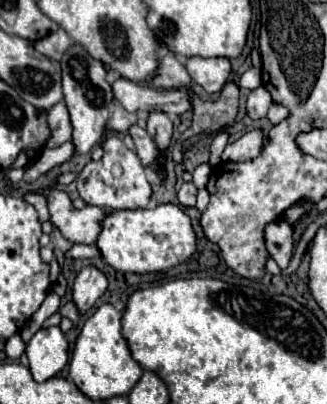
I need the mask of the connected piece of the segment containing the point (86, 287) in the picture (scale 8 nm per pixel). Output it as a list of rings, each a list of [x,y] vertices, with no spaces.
[[[83,267],[73,283],[73,301],[81,313],[89,311],[95,301],[107,291],[107,277],[95,267]]]

